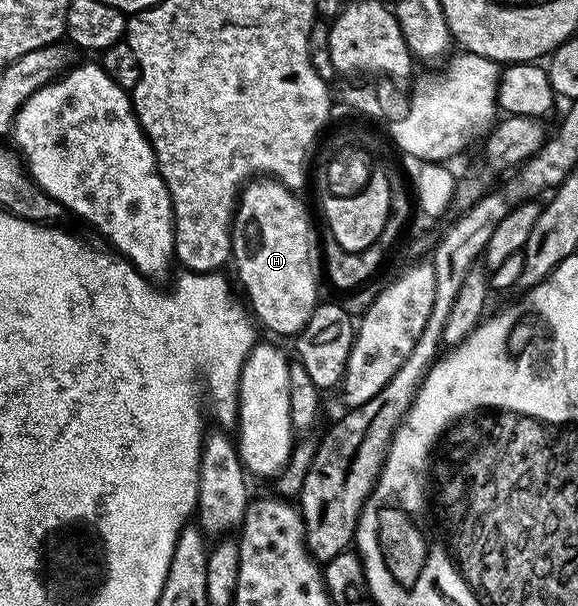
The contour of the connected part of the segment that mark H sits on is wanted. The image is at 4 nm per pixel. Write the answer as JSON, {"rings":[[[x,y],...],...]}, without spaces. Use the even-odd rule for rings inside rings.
{"rings":[[[254,178],[241,189],[233,217],[232,267],[237,267],[237,276],[249,295],[248,307],[262,329],[270,328],[281,336],[296,337],[317,309],[317,287],[323,284],[323,248],[313,229],[313,220],[292,188],[283,186],[272,178]]]}

